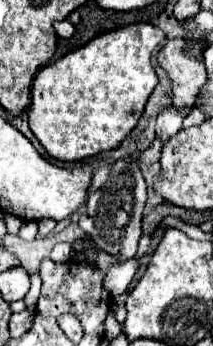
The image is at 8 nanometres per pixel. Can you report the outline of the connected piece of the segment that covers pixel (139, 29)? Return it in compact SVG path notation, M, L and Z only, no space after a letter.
M129 24L93 38L37 74L27 110L29 128L51 158L77 162L113 150L129 136L157 86L151 54L163 40L163 30L151 24Z

